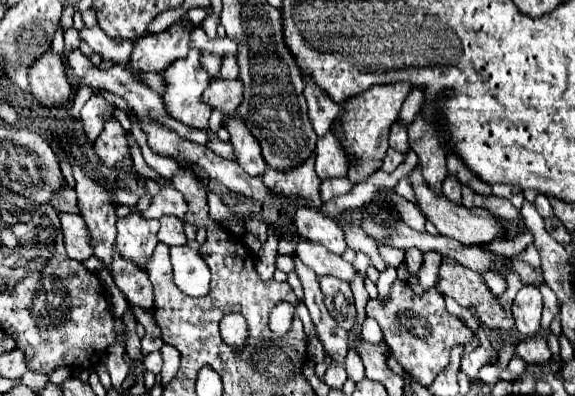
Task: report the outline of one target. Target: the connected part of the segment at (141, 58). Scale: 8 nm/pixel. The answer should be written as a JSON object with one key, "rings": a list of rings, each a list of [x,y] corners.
{"rings":[[[186,18],[172,24],[166,32],[138,38],[130,54],[130,70],[134,74],[164,72],[172,62],[186,58],[190,50],[190,32],[184,22]]]}

